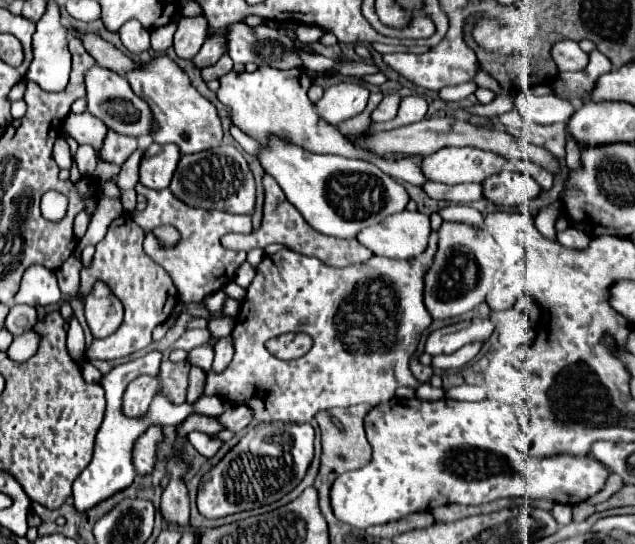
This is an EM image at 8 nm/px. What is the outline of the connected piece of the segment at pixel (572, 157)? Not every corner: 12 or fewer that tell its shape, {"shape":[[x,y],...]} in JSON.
{"shape":[[567,136],[569,168],[579,170],[579,146]]}

